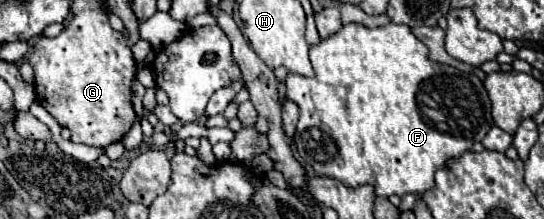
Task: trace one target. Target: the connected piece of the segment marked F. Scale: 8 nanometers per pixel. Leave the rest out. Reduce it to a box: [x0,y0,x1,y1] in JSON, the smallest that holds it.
[286,24,494,196]

